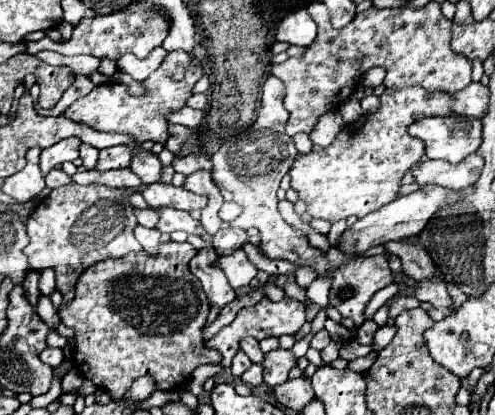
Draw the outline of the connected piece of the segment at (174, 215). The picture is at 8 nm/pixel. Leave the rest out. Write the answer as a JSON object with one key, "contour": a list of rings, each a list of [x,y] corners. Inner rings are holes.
{"contour":[[[160,208],[158,210],[160,214],[160,220],[156,224],[156,228],[160,232],[166,232],[166,234],[172,234],[174,230],[184,230],[186,234],[196,234],[200,236],[204,232],[202,224],[198,220],[194,220],[188,212],[180,212],[176,208]]]}

